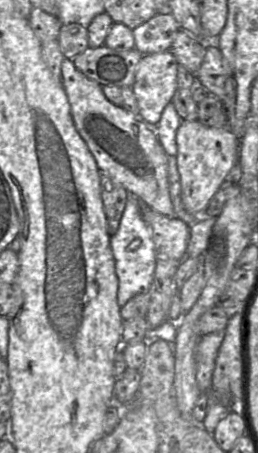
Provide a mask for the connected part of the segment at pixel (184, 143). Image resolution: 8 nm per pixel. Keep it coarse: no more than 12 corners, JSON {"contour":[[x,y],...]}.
{"contour":[[183,120],[176,143],[183,205],[202,216],[238,164],[229,128]]}

